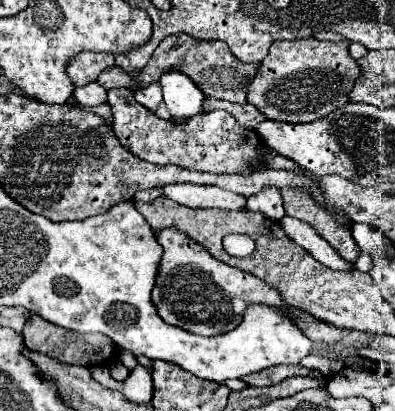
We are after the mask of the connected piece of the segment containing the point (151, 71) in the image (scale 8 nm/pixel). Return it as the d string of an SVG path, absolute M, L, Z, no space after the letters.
M181 33L181 35L169 35L159 43L153 57L149 59L149 63L141 69L139 77L131 77L129 73L125 73L119 67L109 67L109 71L103 71L99 75L97 83L101 87L105 87L105 91L109 91L113 87L129 87L133 83L139 83L139 87L143 89L143 87L155 83L161 77L161 73L165 73L167 69L179 69L185 75L189 75L207 97L217 97L217 99L225 99L225 101L243 105L243 103L247 103L249 81L257 73L259 65L241 63L235 55L231 55L229 47L223 41L197 41L197 39Z

